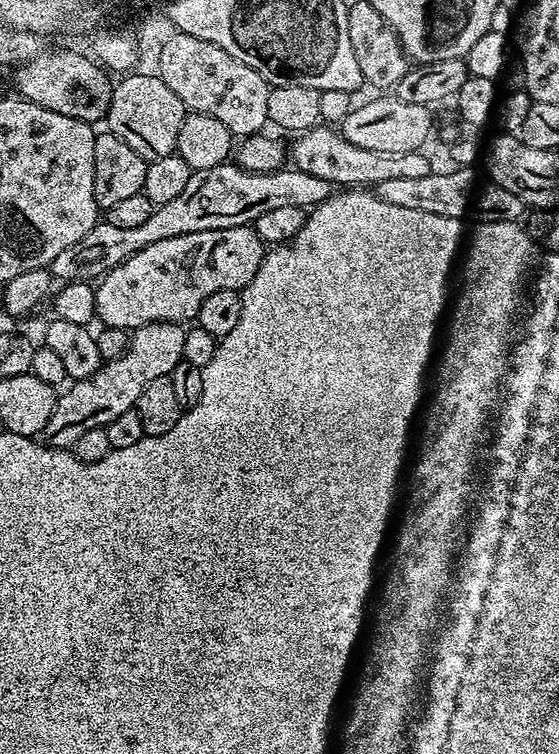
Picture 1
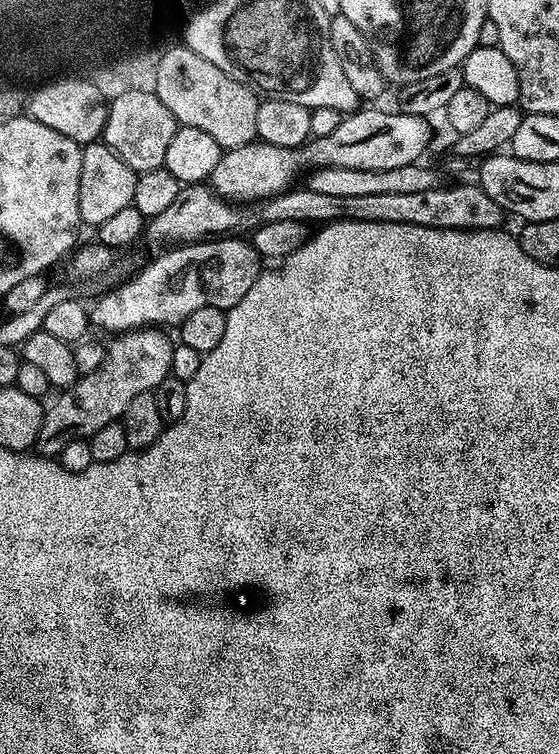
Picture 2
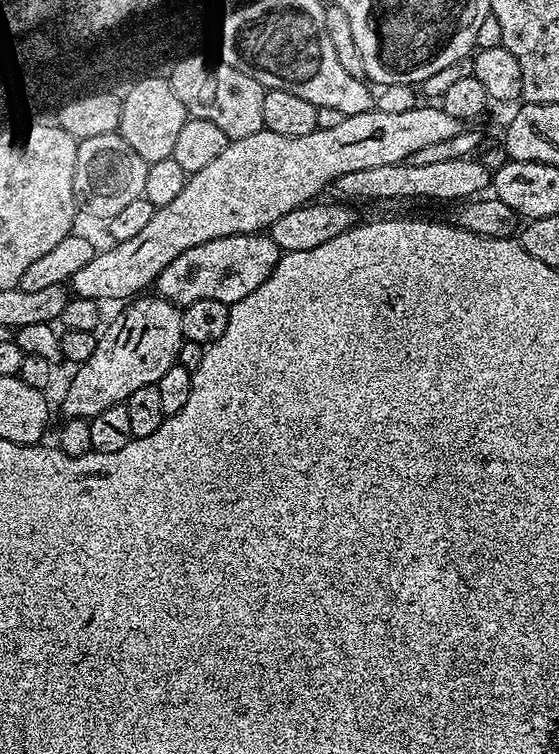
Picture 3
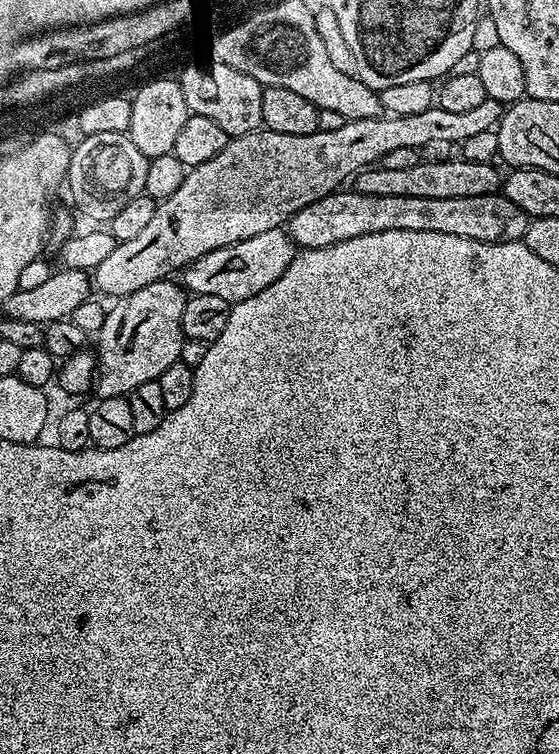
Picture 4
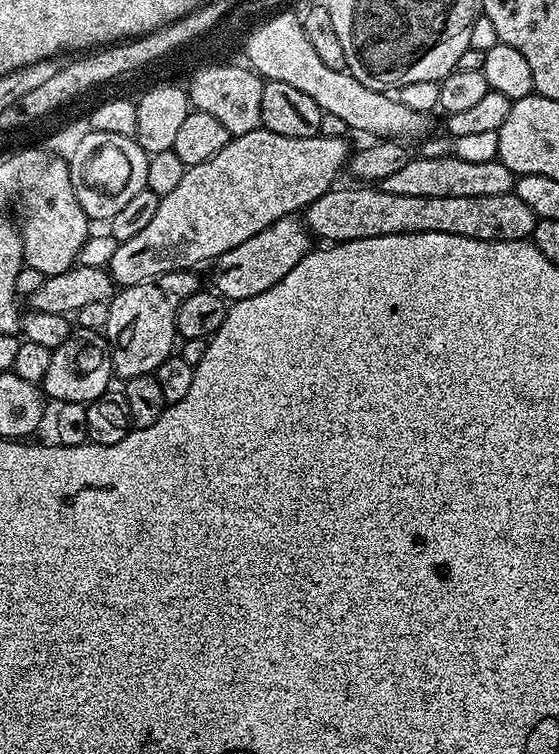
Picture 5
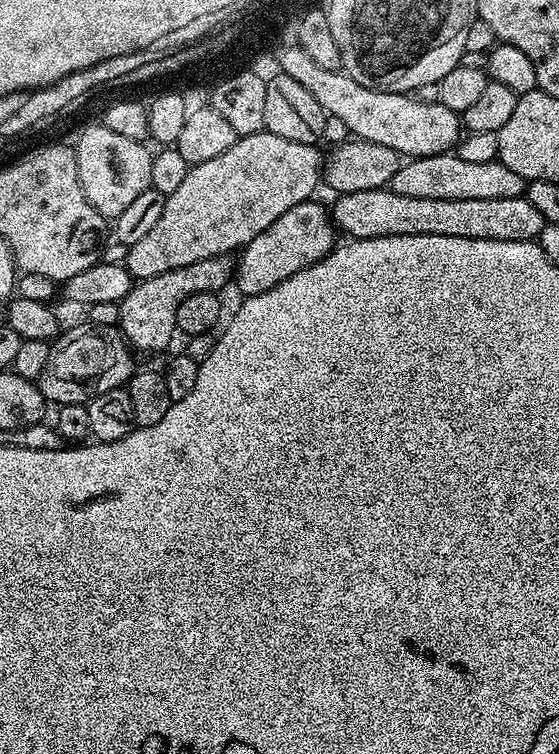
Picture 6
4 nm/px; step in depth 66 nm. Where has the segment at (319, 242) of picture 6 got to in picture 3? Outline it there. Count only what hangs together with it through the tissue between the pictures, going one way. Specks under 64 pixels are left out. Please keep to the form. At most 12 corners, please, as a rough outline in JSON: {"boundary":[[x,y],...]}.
{"boundary":[[268,234],[178,254],[154,288],[177,306],[254,294],[282,251]]}

